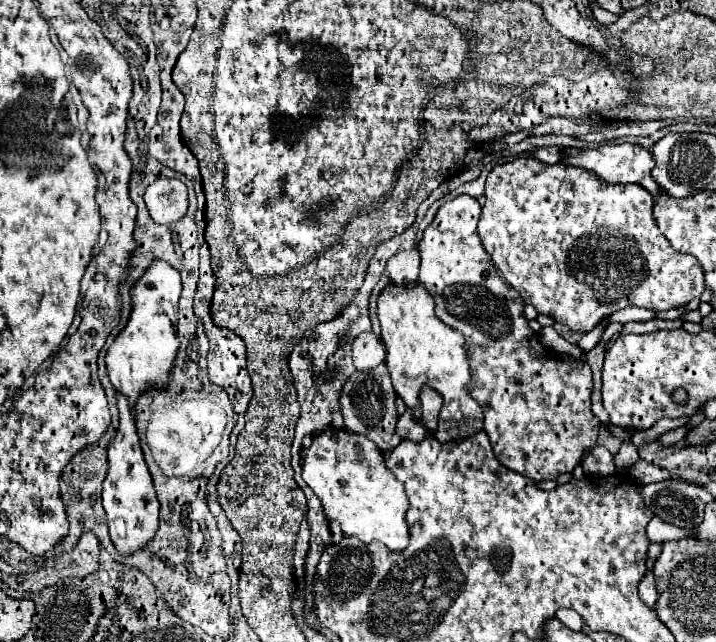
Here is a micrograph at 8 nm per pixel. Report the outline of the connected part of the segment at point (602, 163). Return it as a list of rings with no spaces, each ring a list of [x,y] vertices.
[[[602,144],[600,148],[586,148],[586,150],[566,148],[560,158],[560,164],[590,170],[608,184],[640,184],[646,190],[650,190],[652,194],[660,192],[660,186],[650,176],[650,170],[654,168],[654,158],[646,148],[642,148],[638,144]]]

